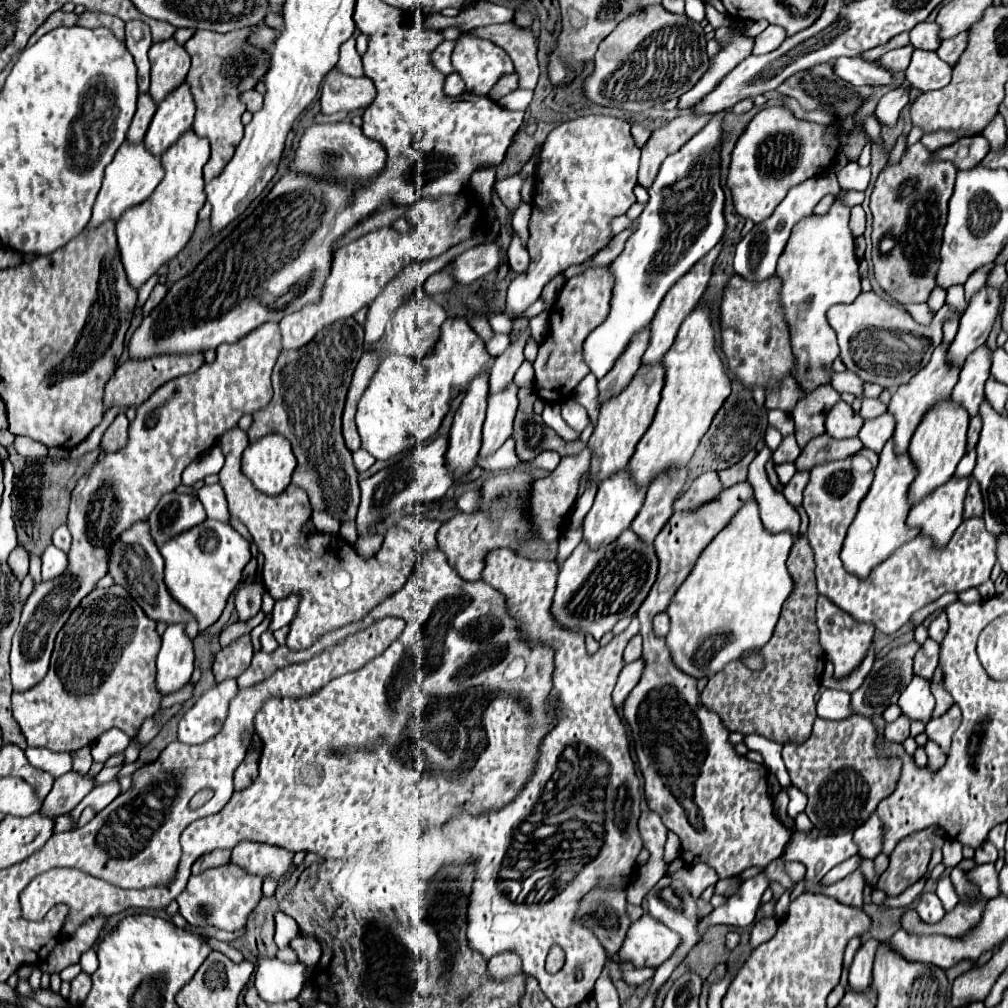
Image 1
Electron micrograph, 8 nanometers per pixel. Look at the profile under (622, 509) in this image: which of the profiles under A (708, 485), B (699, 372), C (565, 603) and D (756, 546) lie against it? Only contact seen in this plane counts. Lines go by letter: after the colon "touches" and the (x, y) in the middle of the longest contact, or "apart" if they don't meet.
A: apart
B: touches (632, 481)
C: touches (614, 540)
D: apart

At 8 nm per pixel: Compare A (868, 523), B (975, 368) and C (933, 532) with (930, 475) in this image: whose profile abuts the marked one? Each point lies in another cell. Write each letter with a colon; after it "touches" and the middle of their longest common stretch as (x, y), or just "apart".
A: touches (913, 477)
B: touches (961, 406)
C: touches (932, 492)

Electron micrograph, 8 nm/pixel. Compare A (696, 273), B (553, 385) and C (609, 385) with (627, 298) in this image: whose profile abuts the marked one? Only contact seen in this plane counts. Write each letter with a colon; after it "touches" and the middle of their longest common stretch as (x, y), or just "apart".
A: touches (677, 281)
B: touches (600, 322)
C: touches (622, 352)

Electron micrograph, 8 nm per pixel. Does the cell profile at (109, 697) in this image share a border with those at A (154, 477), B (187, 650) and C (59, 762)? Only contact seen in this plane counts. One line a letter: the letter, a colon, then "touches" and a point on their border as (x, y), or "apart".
A: touches (54, 643)
B: touches (156, 669)
C: touches (48, 748)

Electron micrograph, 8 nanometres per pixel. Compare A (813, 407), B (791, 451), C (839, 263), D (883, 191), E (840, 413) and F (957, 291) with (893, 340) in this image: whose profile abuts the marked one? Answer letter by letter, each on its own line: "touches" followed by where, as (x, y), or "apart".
A: apart
B: apart
C: touches (831, 325)
D: touches (896, 303)
E: apart
F: touches (952, 305)

